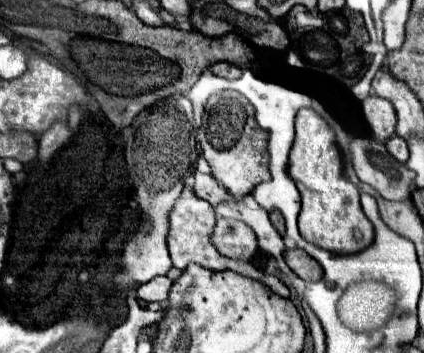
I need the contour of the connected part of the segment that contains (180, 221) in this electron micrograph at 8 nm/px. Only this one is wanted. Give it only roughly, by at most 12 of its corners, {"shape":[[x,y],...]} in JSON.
{"shape":[[185,186],[167,238],[173,266],[233,270],[289,298],[279,278],[219,254],[215,212]]}

